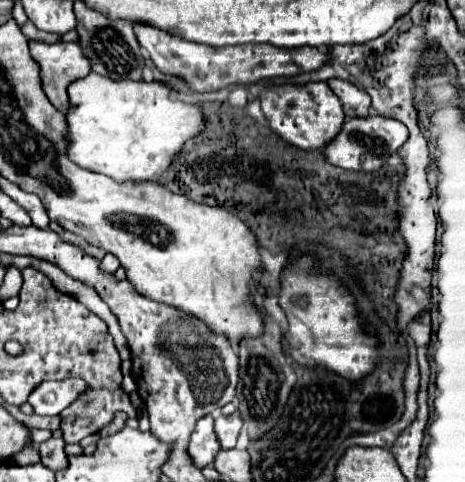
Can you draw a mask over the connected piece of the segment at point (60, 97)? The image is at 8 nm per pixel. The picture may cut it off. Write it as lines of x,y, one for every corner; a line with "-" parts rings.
29,42
29,50
41,66
41,82
47,98
59,112
67,114
67,86
91,72
91,64
83,56
79,42

